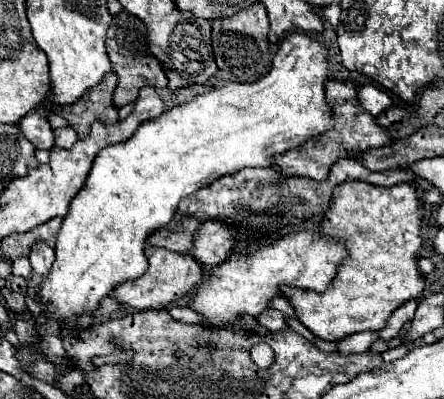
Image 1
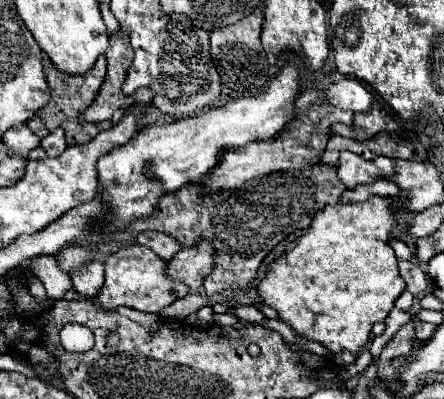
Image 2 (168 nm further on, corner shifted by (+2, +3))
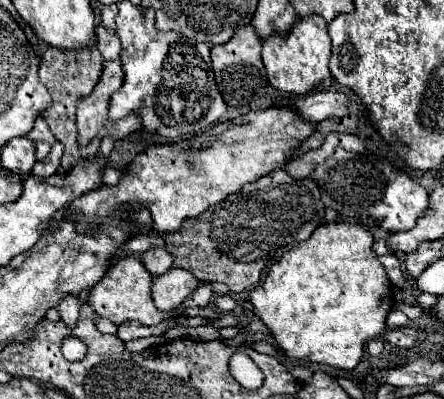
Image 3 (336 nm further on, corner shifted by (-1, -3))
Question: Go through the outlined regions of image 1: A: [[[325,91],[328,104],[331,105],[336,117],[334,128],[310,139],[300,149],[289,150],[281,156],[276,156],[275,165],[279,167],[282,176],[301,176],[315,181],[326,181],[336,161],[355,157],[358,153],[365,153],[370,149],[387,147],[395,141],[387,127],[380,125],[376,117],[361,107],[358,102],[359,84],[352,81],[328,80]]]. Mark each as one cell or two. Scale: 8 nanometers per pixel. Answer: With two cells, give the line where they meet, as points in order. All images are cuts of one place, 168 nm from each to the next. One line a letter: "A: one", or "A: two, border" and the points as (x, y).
A: one

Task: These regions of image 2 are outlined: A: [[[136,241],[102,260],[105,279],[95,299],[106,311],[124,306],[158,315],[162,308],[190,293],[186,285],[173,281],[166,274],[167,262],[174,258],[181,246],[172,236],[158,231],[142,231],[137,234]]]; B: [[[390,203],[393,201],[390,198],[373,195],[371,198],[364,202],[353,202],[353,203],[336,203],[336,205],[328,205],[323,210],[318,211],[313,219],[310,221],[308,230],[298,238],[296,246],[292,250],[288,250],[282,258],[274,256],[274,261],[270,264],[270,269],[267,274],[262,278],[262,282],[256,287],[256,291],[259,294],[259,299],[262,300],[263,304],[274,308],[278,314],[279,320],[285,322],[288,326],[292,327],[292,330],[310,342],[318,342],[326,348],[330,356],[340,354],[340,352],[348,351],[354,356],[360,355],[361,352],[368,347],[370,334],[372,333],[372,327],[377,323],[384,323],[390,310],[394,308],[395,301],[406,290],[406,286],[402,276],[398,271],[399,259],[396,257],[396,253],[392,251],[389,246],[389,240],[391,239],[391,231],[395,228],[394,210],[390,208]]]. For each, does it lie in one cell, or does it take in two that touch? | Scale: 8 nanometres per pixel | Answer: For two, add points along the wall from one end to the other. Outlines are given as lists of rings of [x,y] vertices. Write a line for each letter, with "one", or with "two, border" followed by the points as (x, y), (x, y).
A: two, border (136, 243), (151, 249), (166, 262)
B: one

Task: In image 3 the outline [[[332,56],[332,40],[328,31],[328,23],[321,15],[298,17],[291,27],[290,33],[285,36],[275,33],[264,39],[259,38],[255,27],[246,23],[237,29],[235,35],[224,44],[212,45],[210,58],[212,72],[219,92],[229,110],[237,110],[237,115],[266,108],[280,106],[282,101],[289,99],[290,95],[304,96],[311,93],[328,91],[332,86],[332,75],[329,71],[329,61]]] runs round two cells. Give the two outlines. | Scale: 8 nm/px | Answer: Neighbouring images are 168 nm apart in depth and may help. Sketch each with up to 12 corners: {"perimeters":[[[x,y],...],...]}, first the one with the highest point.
{"perimeters":[[[321,15],[262,41],[270,85],[304,96],[332,86]],[[250,23],[212,45],[217,87],[231,112],[280,106],[262,40]]]}

